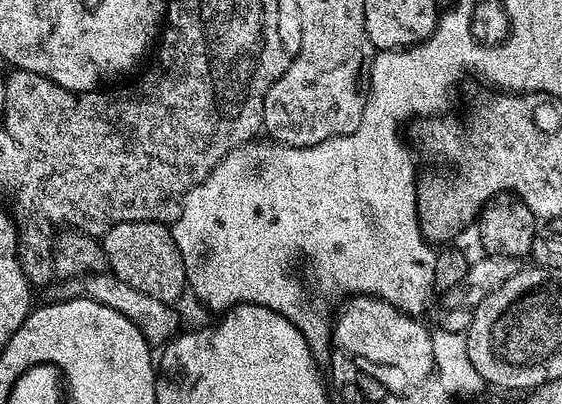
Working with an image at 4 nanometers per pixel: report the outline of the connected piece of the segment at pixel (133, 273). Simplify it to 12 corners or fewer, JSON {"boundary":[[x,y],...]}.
{"boundary":[[165,222],[101,235],[109,273],[167,304],[187,293]]}

